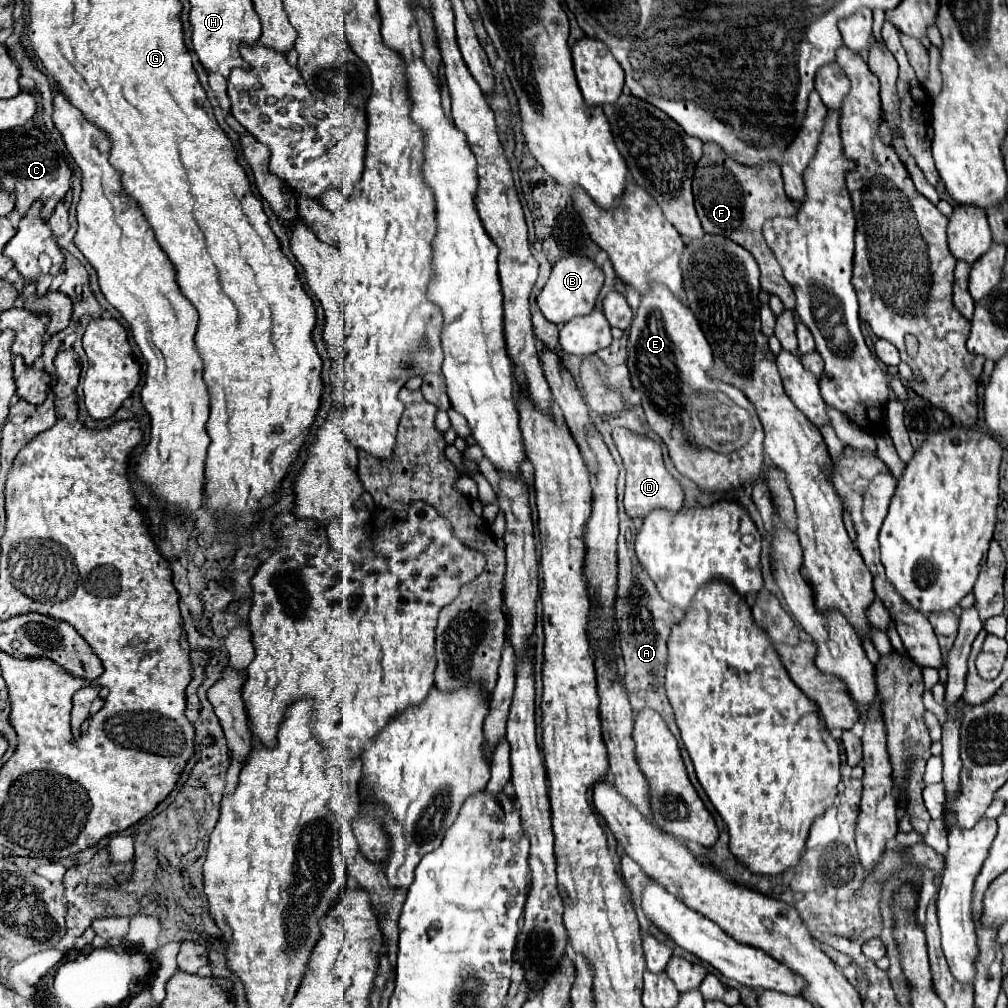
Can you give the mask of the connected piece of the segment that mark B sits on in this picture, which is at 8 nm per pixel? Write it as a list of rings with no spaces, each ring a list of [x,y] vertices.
[[[569,255],[565,259],[559,259],[553,265],[551,277],[549,277],[547,285],[543,287],[543,291],[539,293],[537,303],[547,321],[555,323],[557,327],[563,327],[567,321],[571,321],[575,317],[585,317],[593,311],[595,299],[597,299],[601,287],[603,287],[603,271],[593,261],[589,261],[581,255]]]

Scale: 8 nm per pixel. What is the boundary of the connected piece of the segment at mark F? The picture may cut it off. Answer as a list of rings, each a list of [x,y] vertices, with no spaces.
[[[705,143],[703,157],[695,167],[693,177],[693,195],[695,209],[701,219],[705,233],[709,235],[725,235],[727,239],[745,247],[757,261],[761,269],[761,289],[769,295],[777,295],[785,309],[795,309],[795,295],[791,285],[785,281],[781,265],[763,237],[763,223],[773,217],[791,217],[797,215],[797,207],[787,197],[783,187],[783,177],[779,165],[773,161],[763,161],[761,167],[745,167],[729,159],[723,149],[715,143]]]

